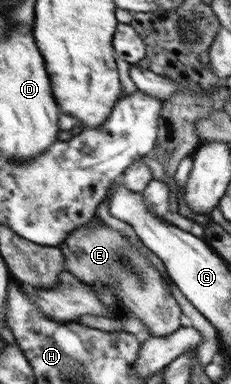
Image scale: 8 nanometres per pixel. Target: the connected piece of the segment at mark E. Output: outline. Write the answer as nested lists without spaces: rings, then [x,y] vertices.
[[[91,222],[83,224],[72,231],[67,239],[58,248],[64,252],[64,269],[71,272],[86,285],[102,284],[117,296],[126,307],[134,313],[135,318],[141,320],[151,336],[166,336],[176,333],[180,329],[181,308],[172,296],[172,290],[168,280],[160,274],[160,270],[154,268],[151,262],[141,256],[140,252],[130,245],[118,231],[112,229],[104,222],[97,227],[89,227]]]

